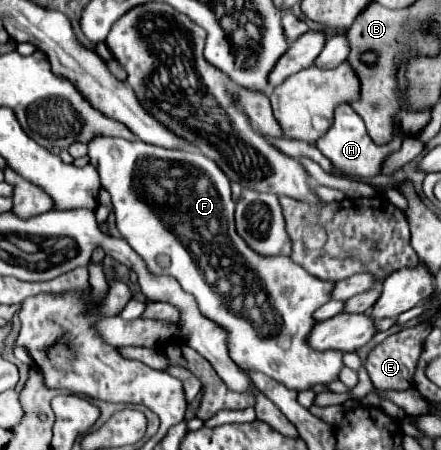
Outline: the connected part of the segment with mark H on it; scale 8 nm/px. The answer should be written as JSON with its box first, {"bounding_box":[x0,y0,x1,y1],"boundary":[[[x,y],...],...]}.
{"bounding_box":[316,105,402,179],"boundary":[[[340,105],[336,107],[334,113],[334,123],[328,129],[328,133],[324,137],[320,137],[316,141],[316,147],[322,151],[322,155],[326,155],[344,175],[354,177],[354,179],[368,179],[368,177],[376,177],[380,175],[380,165],[384,163],[384,159],[388,157],[388,153],[394,153],[400,149],[402,139],[392,139],[386,145],[376,145],[368,133],[362,117],[350,107],[350,105]]]}

